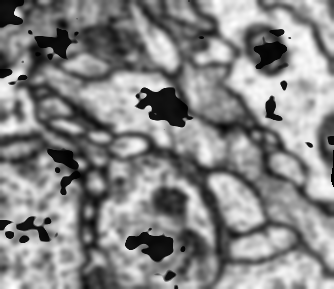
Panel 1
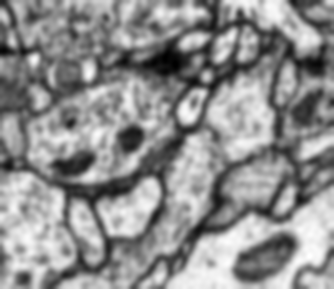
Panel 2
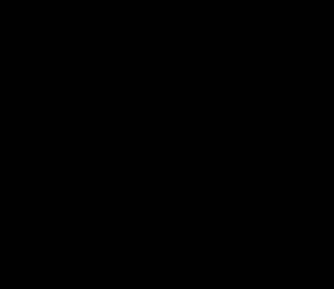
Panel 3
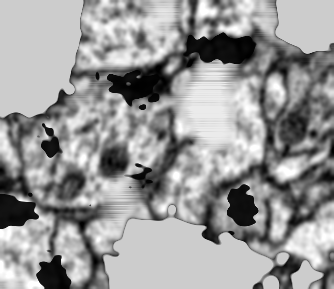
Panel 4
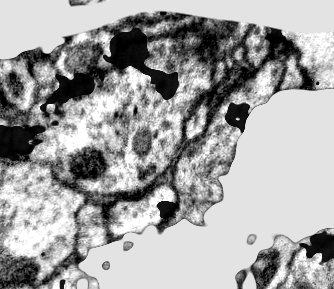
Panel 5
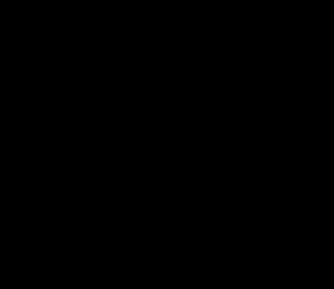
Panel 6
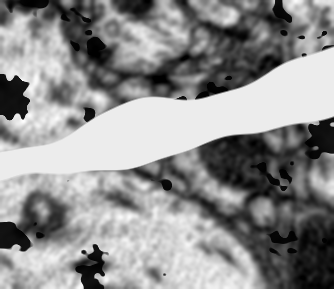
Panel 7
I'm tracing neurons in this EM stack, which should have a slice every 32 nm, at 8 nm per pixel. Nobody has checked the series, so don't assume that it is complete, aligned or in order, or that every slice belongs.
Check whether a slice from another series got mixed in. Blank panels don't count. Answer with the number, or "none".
7

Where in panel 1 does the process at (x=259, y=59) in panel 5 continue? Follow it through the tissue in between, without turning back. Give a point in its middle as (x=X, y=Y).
(x=56, y=105)

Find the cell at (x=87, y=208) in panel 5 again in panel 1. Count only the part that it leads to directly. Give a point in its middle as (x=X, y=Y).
(x=270, y=241)

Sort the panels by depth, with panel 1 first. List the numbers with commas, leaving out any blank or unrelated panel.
1, 4, 2, 5

